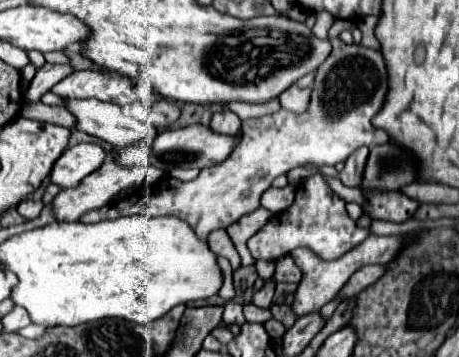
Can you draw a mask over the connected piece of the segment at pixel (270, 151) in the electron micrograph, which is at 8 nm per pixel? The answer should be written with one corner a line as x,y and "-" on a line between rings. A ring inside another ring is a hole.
332,38
332,54
316,70
310,106
304,114
280,110
262,118
250,118
242,122
242,142
232,156
218,166
200,170
196,180
180,182
176,178
162,178
146,190
136,190
136,196
118,200
88,214
80,216
80,222
114,220
126,214
146,216
176,216
184,218
192,230
206,238
216,228
226,228
240,220
244,214
252,214
260,206
260,196
272,186
272,180
280,174
288,174
298,166
334,166
344,162
354,150
362,146
376,146
388,142
388,134
370,124
372,116
382,108
388,78
380,50
372,50
360,44
344,44
340,38

